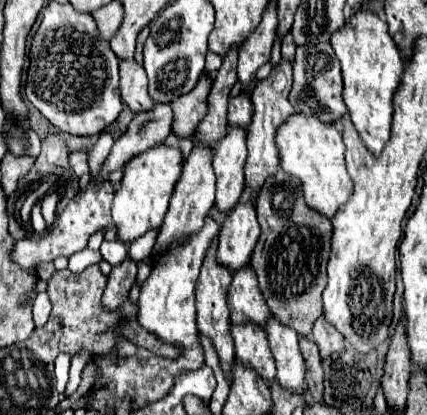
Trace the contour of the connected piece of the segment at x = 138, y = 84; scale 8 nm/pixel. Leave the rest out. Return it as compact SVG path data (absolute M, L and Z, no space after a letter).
M135 61L119 63L121 69L121 101L131 109L133 115L149 113L149 109L155 107L155 101L151 101L147 93L147 75L141 65Z

